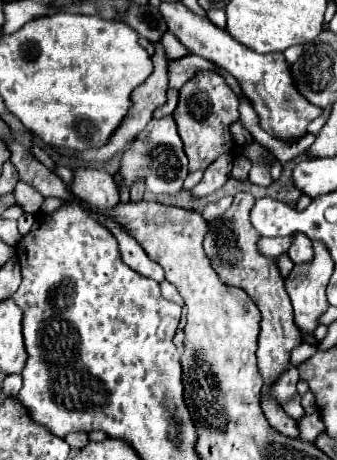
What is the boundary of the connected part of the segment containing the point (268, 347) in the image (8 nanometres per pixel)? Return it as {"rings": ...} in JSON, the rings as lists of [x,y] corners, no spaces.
{"rings":[[[237,193],[233,199],[231,209],[227,211],[225,217],[209,223],[209,233],[205,237],[205,253],[209,253],[209,259],[217,273],[221,275],[223,283],[241,287],[249,293],[249,297],[255,301],[255,305],[261,311],[261,333],[259,333],[259,349],[257,349],[257,361],[259,361],[259,373],[263,377],[263,397],[261,397],[261,407],[271,423],[273,429],[287,437],[297,437],[299,435],[299,425],[295,419],[291,419],[279,401],[275,401],[269,391],[275,385],[275,381],[287,371],[291,365],[291,351],[303,343],[301,331],[293,321],[293,305],[291,299],[283,287],[283,277],[275,265],[273,259],[265,259],[257,253],[257,241],[259,235],[253,229],[249,221],[249,211],[255,203],[255,197],[251,193]]]}

